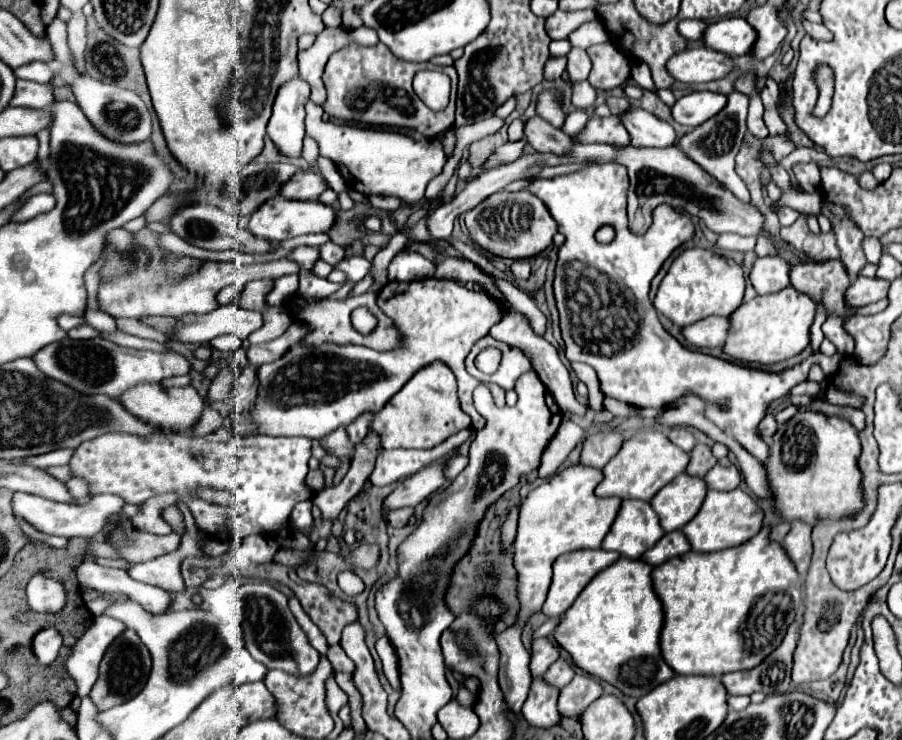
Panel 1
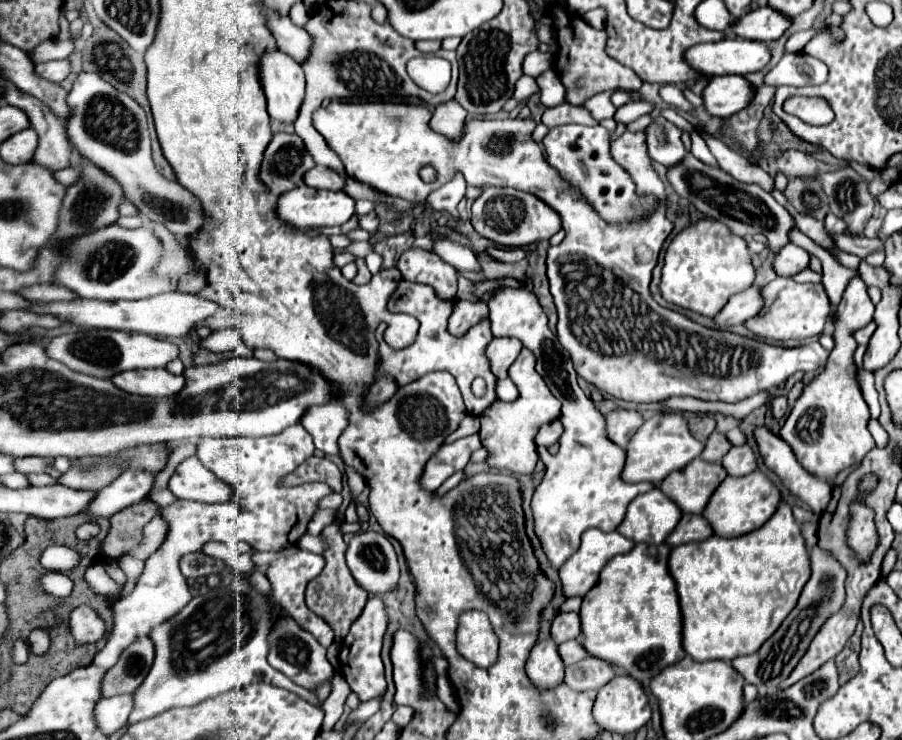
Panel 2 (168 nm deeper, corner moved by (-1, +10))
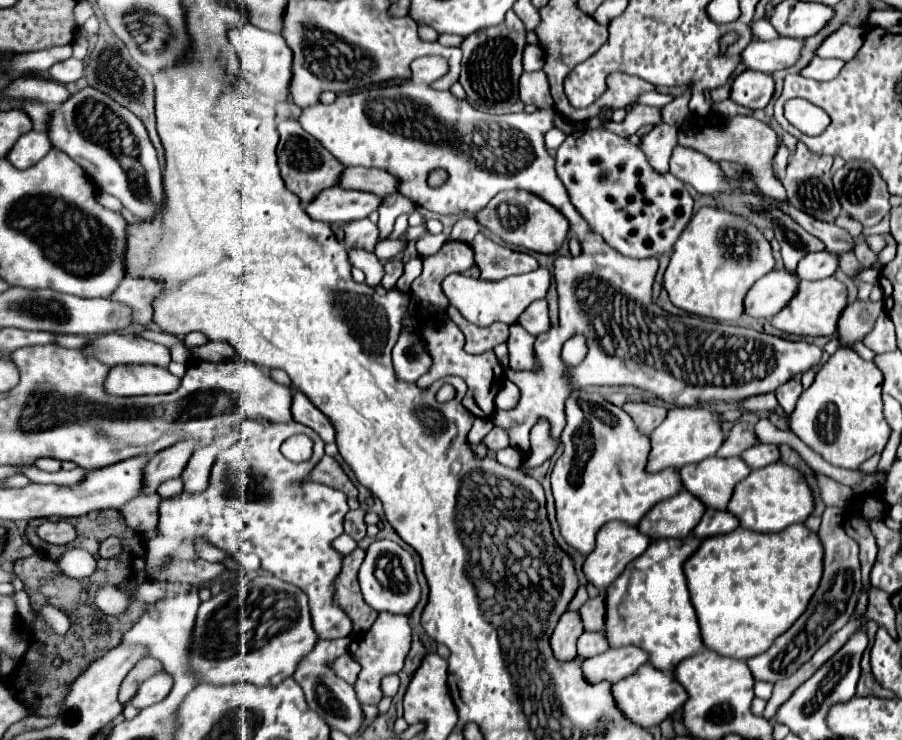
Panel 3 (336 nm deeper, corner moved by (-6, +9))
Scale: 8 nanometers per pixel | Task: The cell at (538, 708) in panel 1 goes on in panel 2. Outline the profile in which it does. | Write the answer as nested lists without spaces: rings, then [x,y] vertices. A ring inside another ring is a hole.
[[[547,638],[545,642],[533,646],[527,660],[527,676],[537,690],[549,690],[563,684],[565,666],[557,654],[555,642]]]

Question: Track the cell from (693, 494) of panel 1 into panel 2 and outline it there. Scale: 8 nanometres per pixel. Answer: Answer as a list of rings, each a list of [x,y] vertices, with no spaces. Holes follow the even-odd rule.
[[[695,458],[695,462],[689,462],[683,470],[669,474],[659,484],[659,490],[667,494],[667,498],[671,498],[683,514],[701,514],[707,498],[723,478],[727,478],[727,472],[721,464]]]

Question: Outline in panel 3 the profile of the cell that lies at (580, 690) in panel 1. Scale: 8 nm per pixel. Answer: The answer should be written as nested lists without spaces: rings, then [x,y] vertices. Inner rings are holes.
[[[620,647],[608,649],[596,657],[590,657],[582,663],[582,671],[588,681],[598,683],[602,679],[616,683],[628,675],[632,675],[640,665],[648,661],[648,653],[640,647]]]

